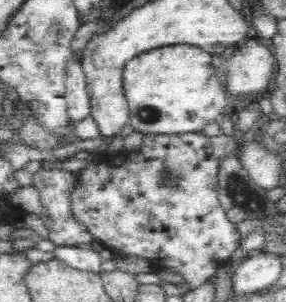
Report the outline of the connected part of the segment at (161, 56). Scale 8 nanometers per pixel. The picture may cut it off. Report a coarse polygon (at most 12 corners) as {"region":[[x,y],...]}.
{"region":[[195,46],[141,53],[122,69],[129,124],[202,131],[227,97]]}

